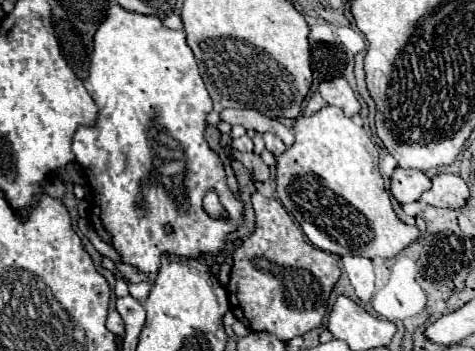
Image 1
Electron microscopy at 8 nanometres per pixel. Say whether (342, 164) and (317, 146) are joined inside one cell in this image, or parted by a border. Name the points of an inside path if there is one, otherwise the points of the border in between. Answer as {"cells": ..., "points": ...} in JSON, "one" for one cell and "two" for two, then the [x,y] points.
{"cells":"one","points":[[327,141]]}

